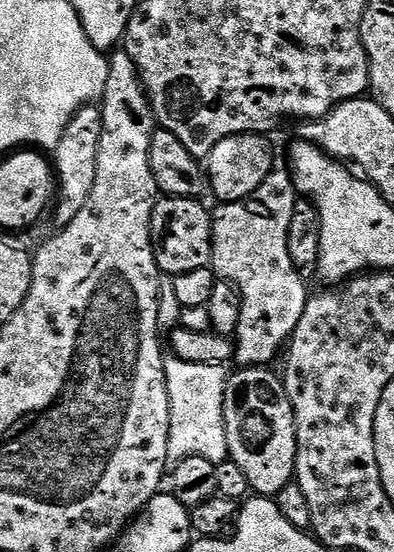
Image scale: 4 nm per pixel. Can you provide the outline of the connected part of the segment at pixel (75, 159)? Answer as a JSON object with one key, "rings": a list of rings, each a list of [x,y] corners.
{"rings":[[[90,104],[81,107],[75,112],[75,116],[67,124],[59,144],[51,154],[51,166],[55,171],[55,186],[61,190],[61,199],[57,202],[58,227],[71,224],[75,216],[87,204],[87,196],[91,196],[91,188],[95,188],[95,164],[99,160],[99,140],[103,136],[103,116],[101,107]]]}

